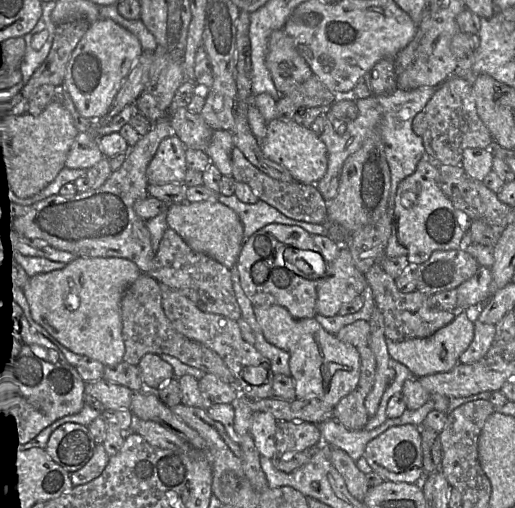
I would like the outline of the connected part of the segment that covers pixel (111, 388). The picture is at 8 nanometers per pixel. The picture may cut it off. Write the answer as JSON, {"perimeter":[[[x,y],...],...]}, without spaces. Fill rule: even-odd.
{"perimeter":[[[105,379],[86,382],[85,394],[98,399],[108,410],[130,409],[133,391],[119,384],[111,383]]]}

